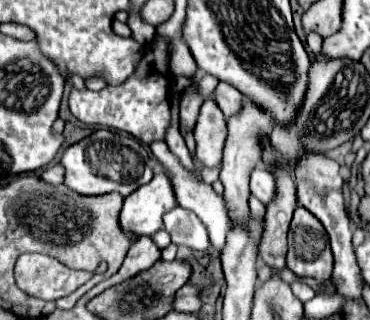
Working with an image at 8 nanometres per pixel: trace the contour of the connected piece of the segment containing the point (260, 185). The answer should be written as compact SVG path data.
M256 168L252 172L252 178L250 178L250 190L252 194L264 204L268 206L272 202L272 198L276 198L276 178L272 172L268 172L266 168Z

